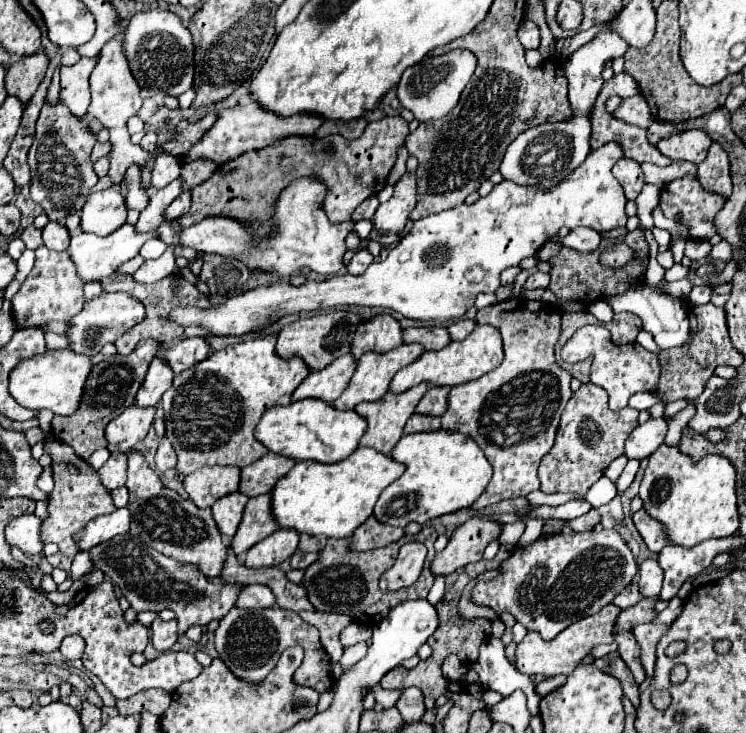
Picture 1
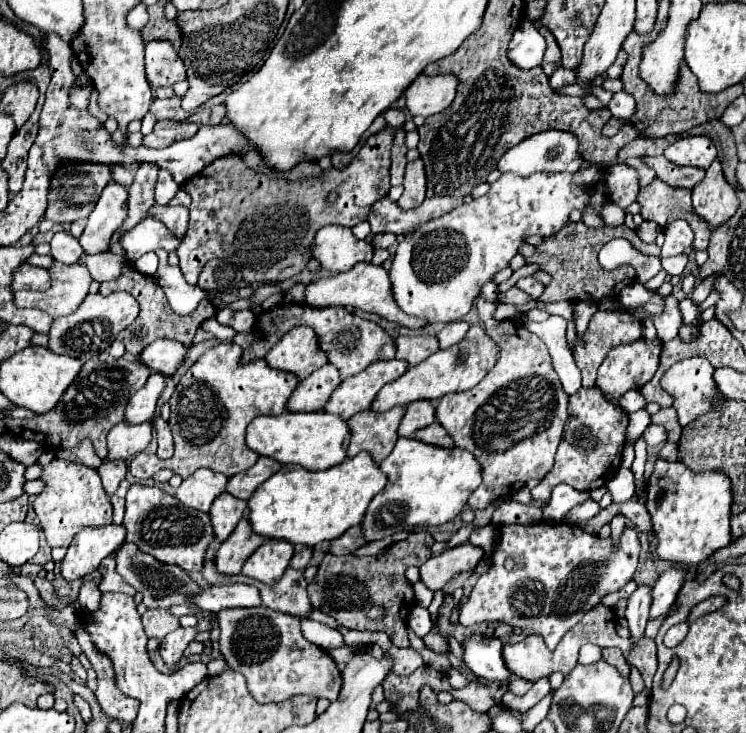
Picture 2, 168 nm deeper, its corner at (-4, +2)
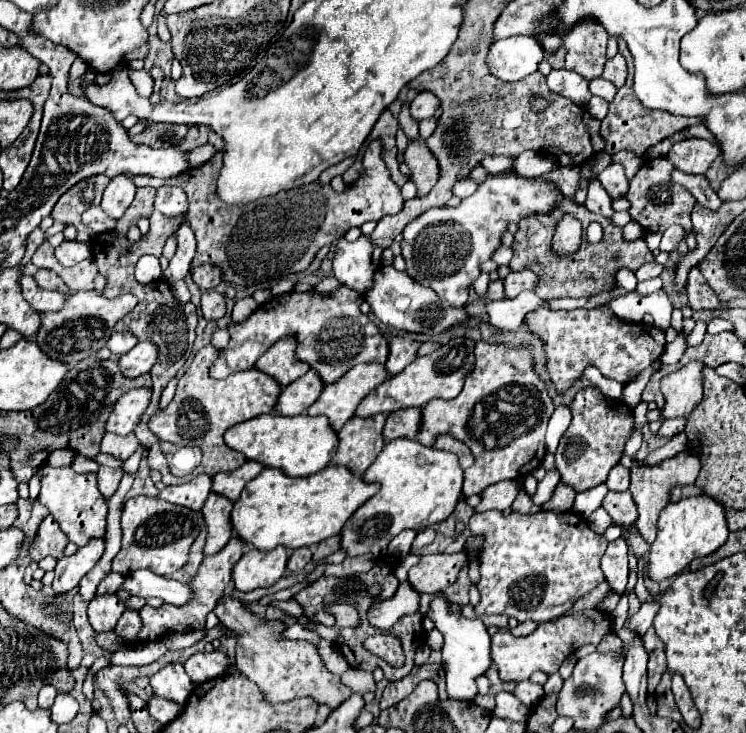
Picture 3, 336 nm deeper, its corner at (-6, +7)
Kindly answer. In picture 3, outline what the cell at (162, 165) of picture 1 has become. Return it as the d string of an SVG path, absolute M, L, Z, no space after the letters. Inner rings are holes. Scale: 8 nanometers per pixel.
M161 186L157 190L155 210L165 214L167 218L181 216L181 224L183 224L187 218L187 196L183 194L183 190L175 186Z

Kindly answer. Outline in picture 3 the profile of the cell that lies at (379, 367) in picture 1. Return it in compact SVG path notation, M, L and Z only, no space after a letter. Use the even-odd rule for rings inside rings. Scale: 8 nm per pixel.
M361 364L353 366L339 382L327 384L321 396L307 408L309 416L327 416L331 428L337 432L353 414L359 402L389 374L383 364Z

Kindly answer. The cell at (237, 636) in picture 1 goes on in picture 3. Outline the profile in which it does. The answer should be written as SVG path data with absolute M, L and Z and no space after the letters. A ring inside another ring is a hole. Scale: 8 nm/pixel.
M223 596L213 612L221 624L237 634L235 666L261 688L267 702L289 702L307 696L317 704L327 704L331 710L335 710L353 694L345 684L341 684L339 676L327 672L313 644L305 640L281 640L279 634L285 630L281 622L267 624L259 620L237 598L231 596Z

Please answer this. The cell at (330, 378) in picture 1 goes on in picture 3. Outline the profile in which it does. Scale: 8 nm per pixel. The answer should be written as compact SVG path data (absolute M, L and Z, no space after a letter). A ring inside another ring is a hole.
M309 370L289 386L285 386L283 396L279 396L275 404L275 412L283 416L299 416L319 398L323 390L323 382L315 370Z

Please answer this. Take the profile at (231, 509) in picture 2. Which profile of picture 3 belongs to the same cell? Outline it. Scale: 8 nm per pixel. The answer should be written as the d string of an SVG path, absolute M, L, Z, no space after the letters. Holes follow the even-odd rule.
M211 494L203 504L201 514L207 524L207 542L203 546L205 556L217 554L231 540L231 526L229 526L231 508L233 502L219 494Z

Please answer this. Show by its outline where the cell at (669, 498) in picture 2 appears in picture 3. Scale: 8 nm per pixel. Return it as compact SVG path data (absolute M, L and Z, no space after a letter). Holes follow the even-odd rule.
M691 496L687 500L681 500L677 504L665 506L665 510L659 516L657 522L657 540L649 548L649 562L647 562L647 576L653 582L661 582L665 578L671 578L679 572L683 572L691 560L709 556L717 548L721 548L727 542L729 530L725 522L723 506L719 506L709 496Z

